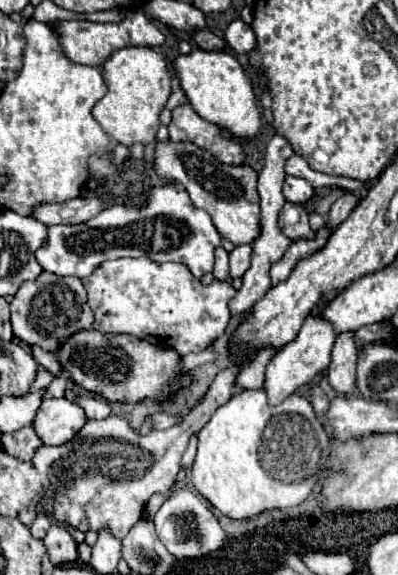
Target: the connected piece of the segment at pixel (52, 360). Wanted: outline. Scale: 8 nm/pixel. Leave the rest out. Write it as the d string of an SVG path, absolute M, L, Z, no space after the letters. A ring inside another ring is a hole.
M28 344L28 348L30 348L34 360L36 360L40 366L44 366L46 370L50 370L50 368L58 368L56 374L62 372L62 370L60 370L60 364L58 364L58 358L56 358L52 352L44 352L42 348L36 348L36 346L32 346L32 344Z

